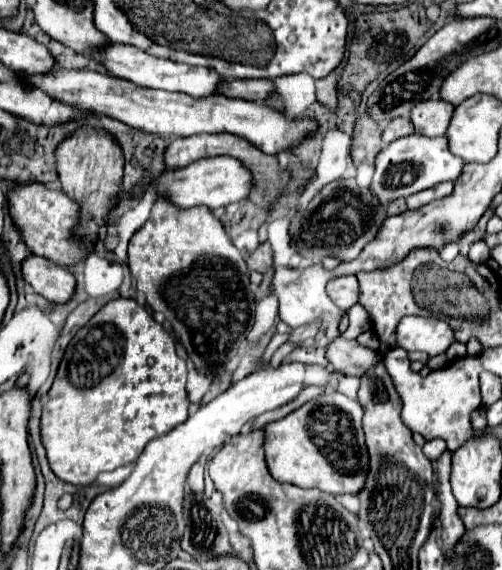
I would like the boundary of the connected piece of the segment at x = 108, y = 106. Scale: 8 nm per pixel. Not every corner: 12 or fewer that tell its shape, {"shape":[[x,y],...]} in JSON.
{"shape":[[90,70],[24,76],[148,134],[234,134],[270,156],[318,130],[266,104],[194,100]]}

